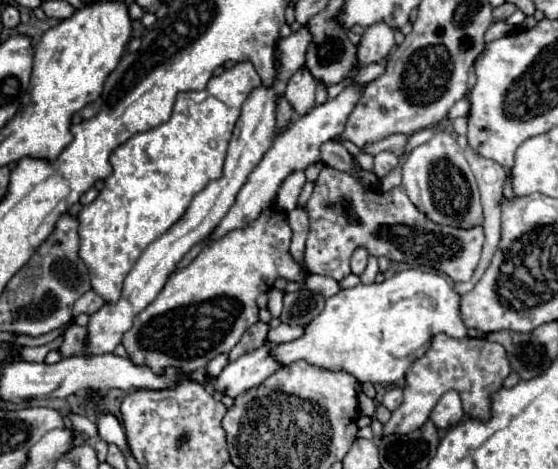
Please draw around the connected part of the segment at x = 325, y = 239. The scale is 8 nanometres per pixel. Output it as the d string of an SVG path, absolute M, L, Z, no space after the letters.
M330 166L322 168L306 208L310 216L310 234L308 234L306 250L304 250L304 264L310 274L324 274L324 276L342 280L344 276L350 274L350 256L358 246L364 246L374 256L386 256L396 262L408 262L412 268L434 268L450 276L454 282L470 280L480 260L482 242L484 242L482 226L450 228L442 224L434 224L426 214L414 208L414 204L410 202L410 198L404 194L402 188L394 188L390 192L366 190L364 186L360 186L358 178L354 178L352 174L334 170Z

